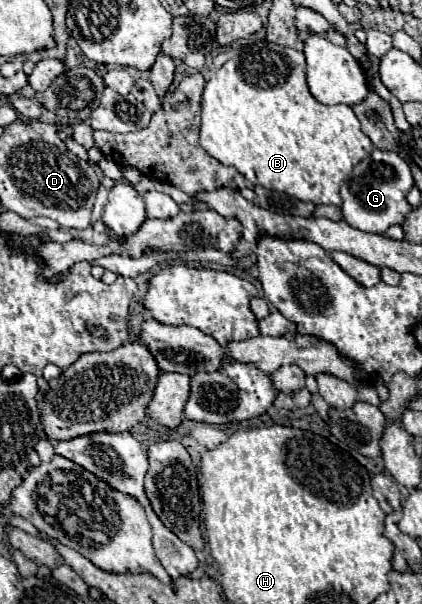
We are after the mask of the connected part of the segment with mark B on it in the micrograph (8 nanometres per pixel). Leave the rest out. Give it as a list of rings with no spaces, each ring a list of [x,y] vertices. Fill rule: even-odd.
[[[266,40],[244,46],[234,60],[228,60],[208,80],[202,96],[200,146],[218,162],[234,166],[252,184],[286,192],[304,202],[334,206],[342,206],[340,186],[354,164],[374,150],[374,144],[360,130],[360,122],[350,106],[324,106],[310,94],[304,54]]]

